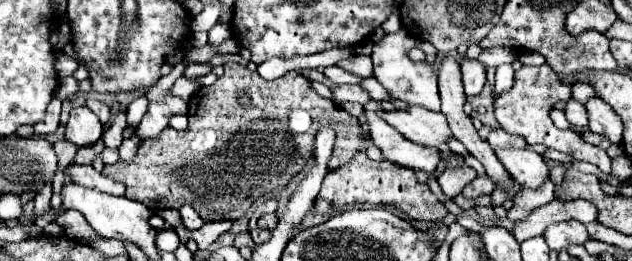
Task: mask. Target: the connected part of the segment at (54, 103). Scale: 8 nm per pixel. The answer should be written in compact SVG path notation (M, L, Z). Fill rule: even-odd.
M55 96L55 98L49 102L49 106L47 106L45 118L33 126L33 128L35 128L35 134L37 134L37 136L53 134L53 132L59 128L59 112L61 112L61 100Z

